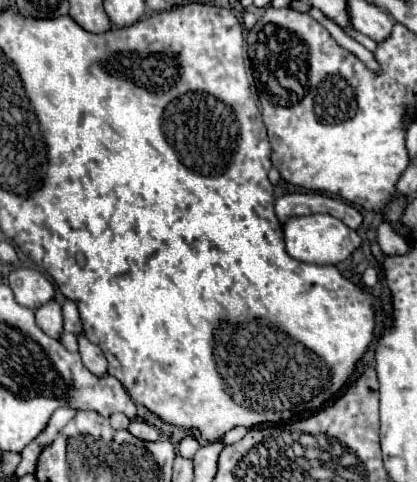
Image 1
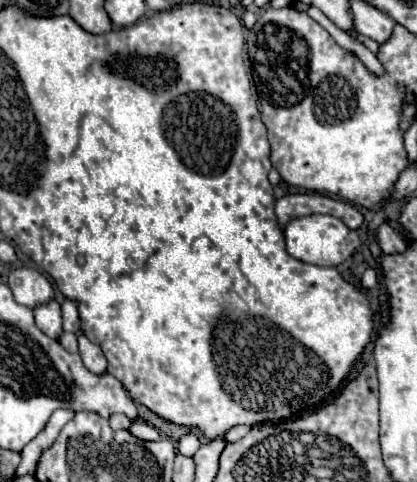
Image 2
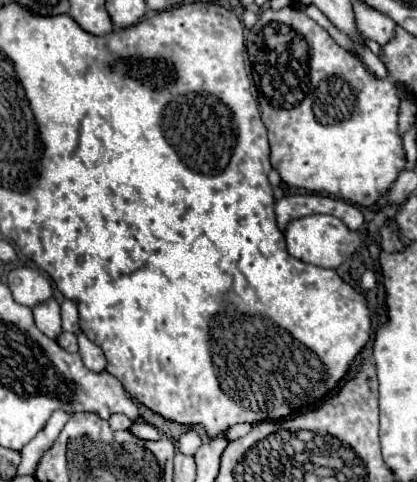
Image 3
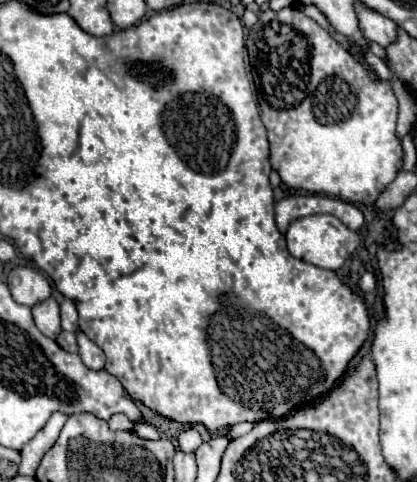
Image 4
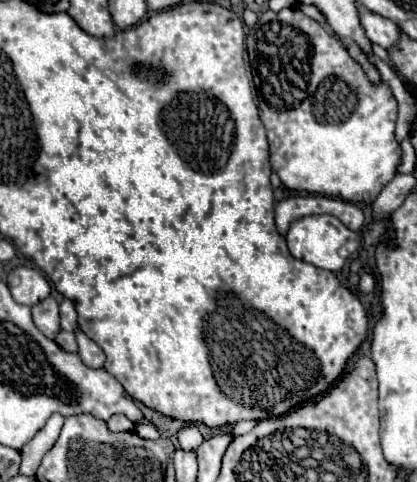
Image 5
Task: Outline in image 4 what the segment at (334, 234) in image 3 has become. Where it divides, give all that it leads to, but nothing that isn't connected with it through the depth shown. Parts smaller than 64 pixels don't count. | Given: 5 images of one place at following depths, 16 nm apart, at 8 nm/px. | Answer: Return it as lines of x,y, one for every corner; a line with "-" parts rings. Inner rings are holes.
314,214
314,216
304,216
304,218
294,220
288,226
286,242
288,242
288,250
294,258
304,260
308,264
314,264
318,268
326,268
326,270
336,272
342,268
346,258
360,246
360,236
357,232
348,230
336,216

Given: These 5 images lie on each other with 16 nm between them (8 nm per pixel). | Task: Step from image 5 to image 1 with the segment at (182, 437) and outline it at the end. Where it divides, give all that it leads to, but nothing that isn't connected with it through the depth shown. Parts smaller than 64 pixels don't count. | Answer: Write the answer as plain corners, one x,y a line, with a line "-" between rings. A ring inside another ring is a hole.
188,434
188,436
184,436
184,438
180,440
180,444
178,444
178,454
184,456
184,458
192,458
198,448
200,448
198,438
196,438
194,434

